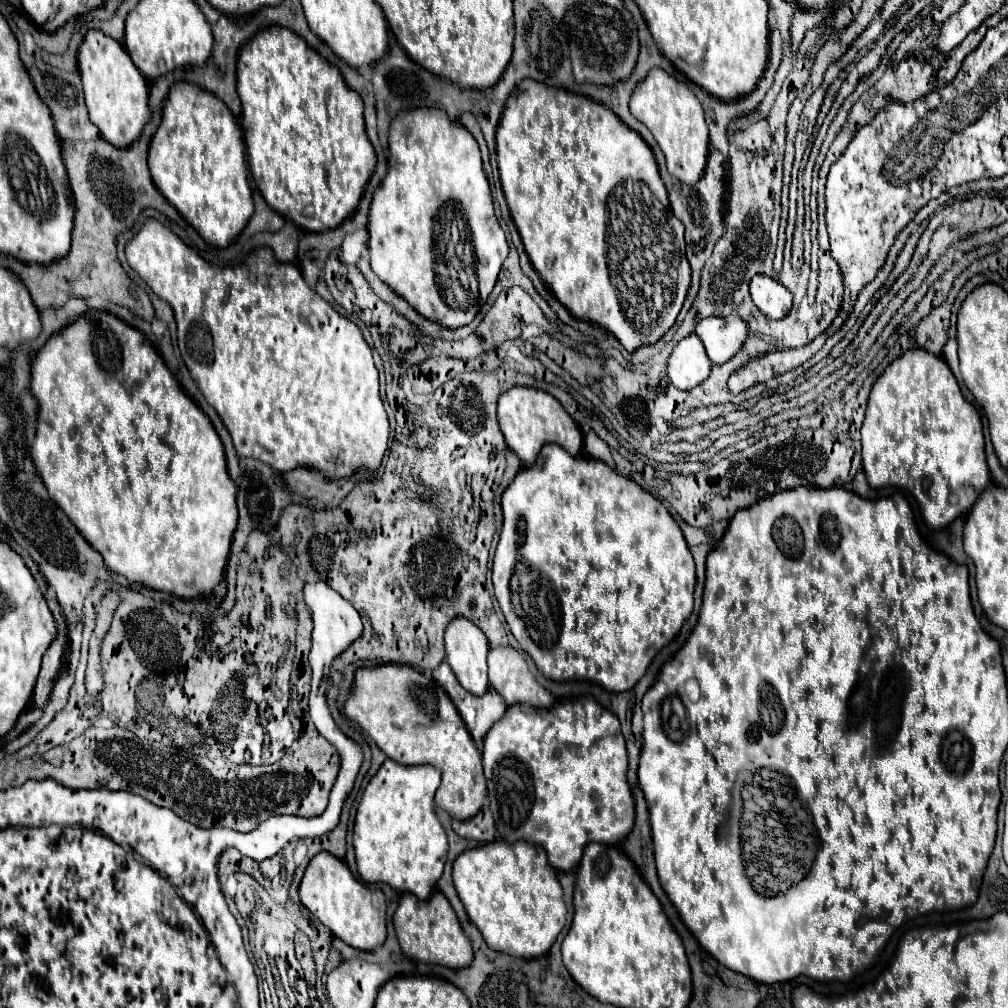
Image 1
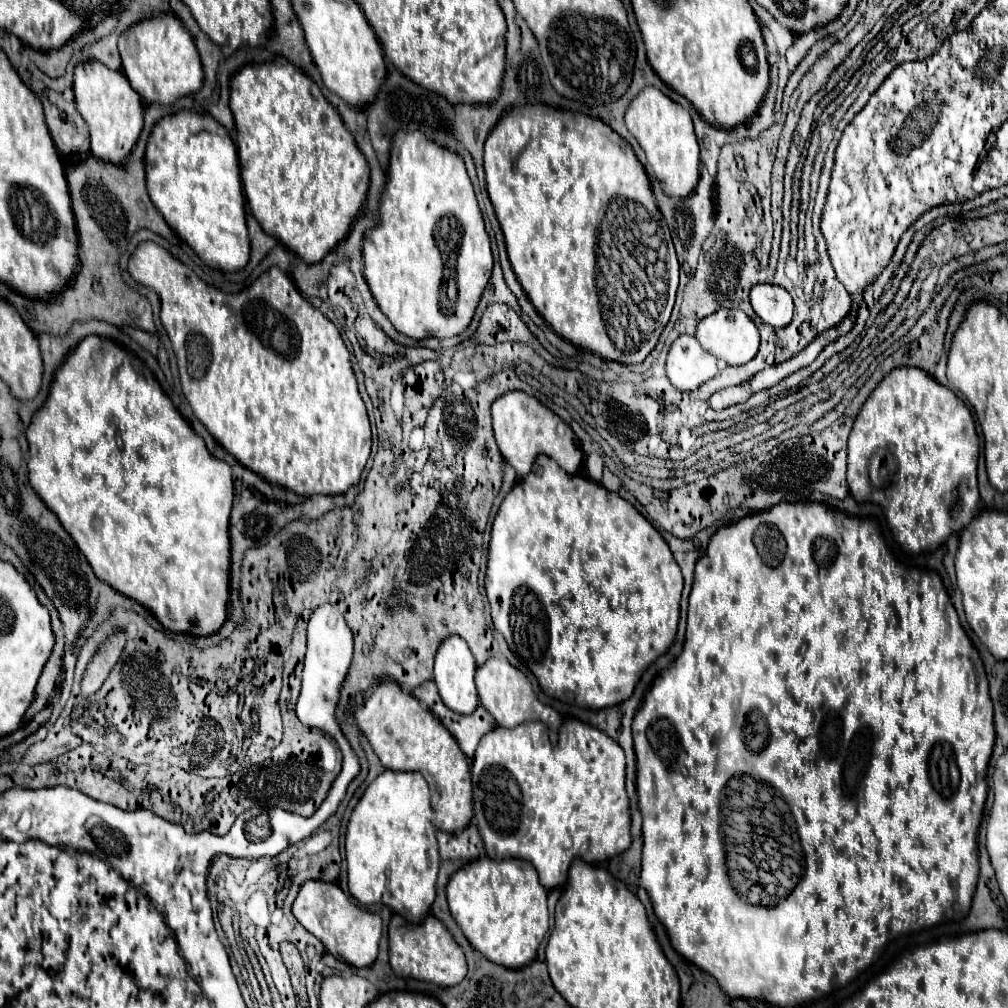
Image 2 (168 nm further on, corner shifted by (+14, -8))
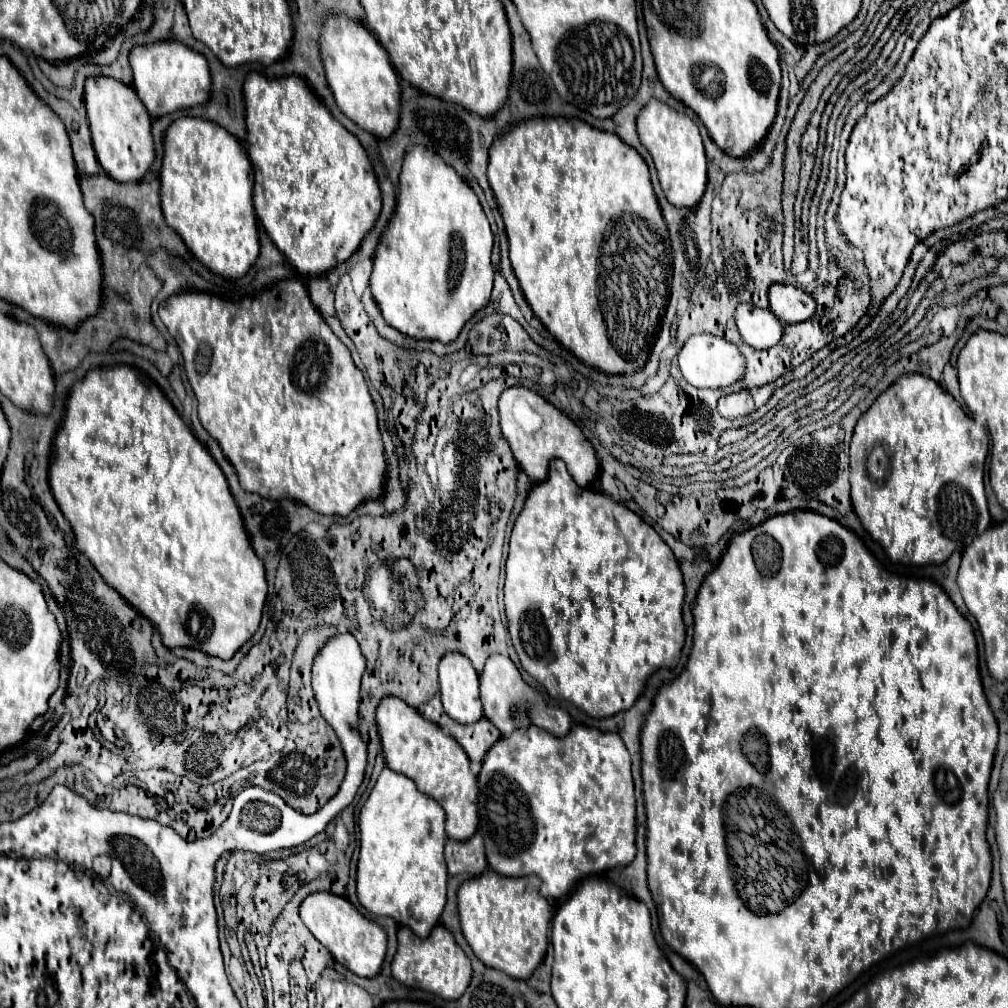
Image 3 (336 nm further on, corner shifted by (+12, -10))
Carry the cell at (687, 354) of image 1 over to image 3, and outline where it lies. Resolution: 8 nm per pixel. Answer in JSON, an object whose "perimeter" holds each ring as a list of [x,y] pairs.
{"perimeter":[[[701,333],[701,335],[691,335],[683,343],[679,351],[679,369],[693,387],[727,387],[737,379],[741,379],[745,371],[745,357],[729,341],[709,333]]]}

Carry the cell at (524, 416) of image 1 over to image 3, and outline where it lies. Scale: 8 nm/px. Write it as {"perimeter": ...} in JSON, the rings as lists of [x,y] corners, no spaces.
{"perimeter":[[[525,387],[505,389],[499,397],[499,425],[521,471],[525,471],[533,483],[539,483],[547,477],[547,465],[553,457],[559,457],[567,463],[567,471],[575,483],[579,483],[579,487],[587,487],[597,477],[599,459],[591,443],[583,437],[581,429],[537,393]]]}

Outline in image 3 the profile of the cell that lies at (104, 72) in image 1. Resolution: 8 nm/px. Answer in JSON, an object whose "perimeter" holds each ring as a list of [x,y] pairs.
{"perimeter":[[[95,75],[85,81],[87,121],[93,135],[93,147],[101,167],[115,181],[139,181],[155,159],[153,137],[151,137],[151,117],[143,103],[139,101],[135,89],[113,77]]]}

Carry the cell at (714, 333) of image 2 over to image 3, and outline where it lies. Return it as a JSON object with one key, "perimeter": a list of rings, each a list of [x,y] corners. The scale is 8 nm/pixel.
{"perimeter":[[[741,303],[737,309],[735,309],[735,325],[737,325],[737,331],[743,339],[745,345],[753,347],[753,349],[769,349],[773,347],[779,339],[781,339],[781,331],[783,331],[783,323],[767,309],[759,309],[751,303]]]}

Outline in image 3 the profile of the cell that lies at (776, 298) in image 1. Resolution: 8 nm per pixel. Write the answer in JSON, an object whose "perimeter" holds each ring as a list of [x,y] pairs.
{"perimeter":[[[777,283],[769,287],[769,309],[775,317],[783,319],[783,323],[797,325],[811,319],[815,311],[815,301],[811,295],[793,285]]]}

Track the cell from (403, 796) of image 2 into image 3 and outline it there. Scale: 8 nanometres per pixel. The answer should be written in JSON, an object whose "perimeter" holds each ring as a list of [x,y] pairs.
{"perimeter":[[[383,769],[371,795],[367,797],[359,813],[359,861],[357,861],[357,897],[359,903],[375,913],[393,917],[399,925],[411,927],[415,935],[427,937],[431,929],[439,923],[441,911],[445,907],[445,883],[447,865],[443,859],[445,845],[445,811],[439,803],[417,789],[417,785],[391,769]]]}

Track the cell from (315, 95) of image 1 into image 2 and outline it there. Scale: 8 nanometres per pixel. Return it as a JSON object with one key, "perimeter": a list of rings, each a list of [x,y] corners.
{"perimeter":[[[273,61],[273,63],[263,63],[263,65],[245,65],[235,77],[231,79],[231,109],[235,115],[235,125],[237,125],[237,149],[239,149],[239,165],[241,165],[241,179],[243,179],[243,189],[245,197],[249,203],[251,213],[275,239],[279,239],[287,249],[297,253],[305,263],[317,263],[321,261],[329,251],[333,251],[351,231],[355,219],[365,211],[365,201],[367,201],[367,191],[369,191],[369,165],[361,151],[357,149],[351,133],[345,129],[337,109],[329,105],[329,101],[323,97],[321,89],[295,65],[289,65],[289,61]]]}

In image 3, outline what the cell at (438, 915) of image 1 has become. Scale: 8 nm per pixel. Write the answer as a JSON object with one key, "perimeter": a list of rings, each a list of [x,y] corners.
{"perimeter":[[[437,925],[427,939],[419,939],[409,927],[401,927],[397,933],[397,941],[399,947],[391,963],[391,971],[397,981],[401,981],[407,987],[435,993],[449,1001],[459,999],[463,995],[471,979],[471,961],[447,929]]]}

